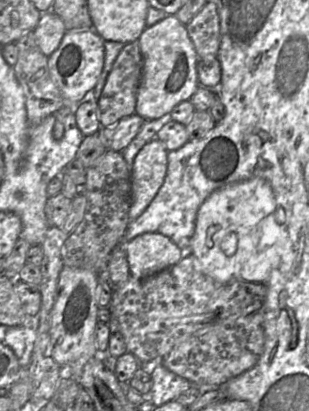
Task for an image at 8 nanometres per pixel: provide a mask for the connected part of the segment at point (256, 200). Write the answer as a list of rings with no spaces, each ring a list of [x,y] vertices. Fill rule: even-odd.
[[[260,177],[235,182],[215,190],[199,207],[189,252],[199,262],[202,271],[218,283],[243,280],[266,284],[272,270],[280,263],[288,238],[286,226],[276,220],[277,208],[270,184]]]

